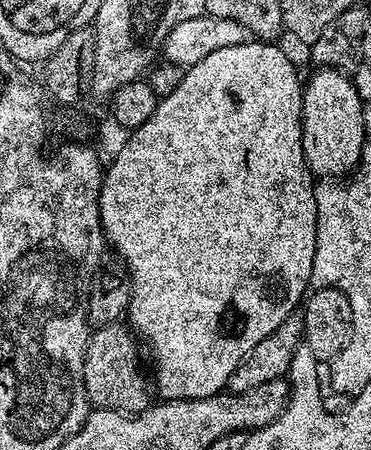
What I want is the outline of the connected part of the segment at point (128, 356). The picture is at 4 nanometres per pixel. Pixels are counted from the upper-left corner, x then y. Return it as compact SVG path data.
M120 321L97 326L91 332L82 374L84 391L88 394L88 402L93 408L118 411L121 415L137 414L135 342L137 343L137 340L133 332Z

